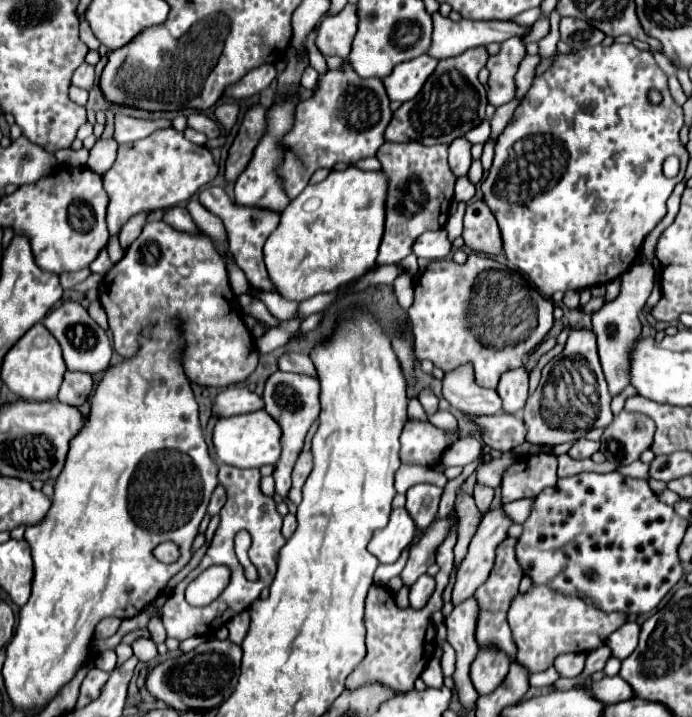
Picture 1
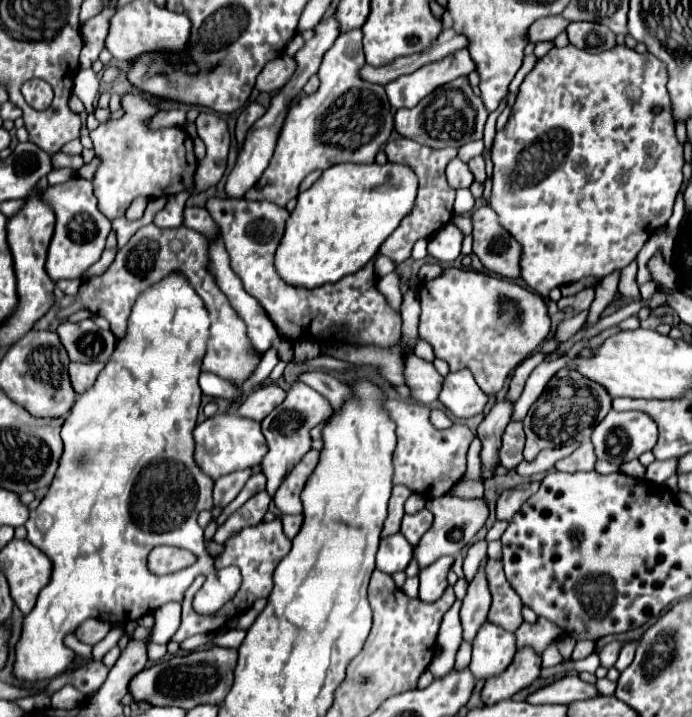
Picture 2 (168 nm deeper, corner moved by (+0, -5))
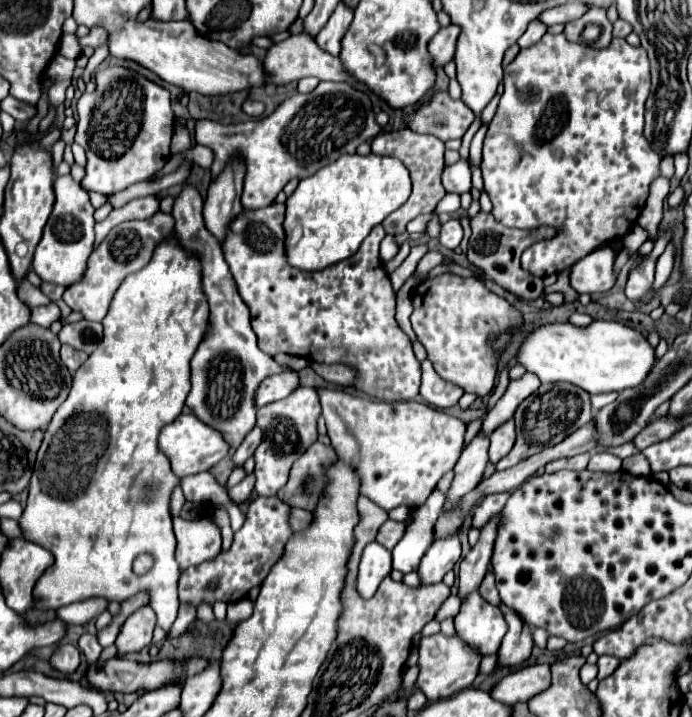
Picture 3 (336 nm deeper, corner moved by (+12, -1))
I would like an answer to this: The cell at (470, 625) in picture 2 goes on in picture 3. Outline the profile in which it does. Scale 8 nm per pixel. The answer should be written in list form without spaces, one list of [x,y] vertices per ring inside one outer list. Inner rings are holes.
[[[498,516],[492,518],[486,526],[482,526],[480,540],[472,550],[460,560],[460,584],[458,584],[458,596],[464,598],[470,592],[476,592],[480,588],[480,582],[488,570],[490,556],[492,556],[492,546],[496,538],[496,528],[498,528]]]

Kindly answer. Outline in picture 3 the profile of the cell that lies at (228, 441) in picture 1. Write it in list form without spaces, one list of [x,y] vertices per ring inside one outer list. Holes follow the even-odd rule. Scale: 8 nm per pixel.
[[[180,414],[172,424],[164,426],[164,430],[160,432],[160,450],[168,456],[174,474],[184,478],[190,474],[206,472],[216,466],[216,462],[228,456],[230,446],[224,434],[220,434],[220,430],[212,430],[212,426],[200,422],[200,418],[196,418],[194,414]]]

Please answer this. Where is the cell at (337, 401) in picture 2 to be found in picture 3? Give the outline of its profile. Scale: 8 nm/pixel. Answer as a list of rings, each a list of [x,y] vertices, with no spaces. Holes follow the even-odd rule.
[[[316,388],[322,404],[332,448],[356,466],[362,486],[360,494],[378,506],[392,510],[400,504],[422,506],[438,480],[450,472],[462,452],[466,424],[450,414],[434,410],[424,402],[382,402],[354,396],[336,388]]]

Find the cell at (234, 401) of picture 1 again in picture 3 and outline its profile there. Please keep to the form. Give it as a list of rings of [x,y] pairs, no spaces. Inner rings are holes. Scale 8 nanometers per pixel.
[[[296,372],[268,376],[260,382],[260,386],[256,390],[256,398],[254,398],[256,408],[262,408],[262,406],[276,402],[276,400],[282,400],[296,388],[298,388],[298,374]]]

